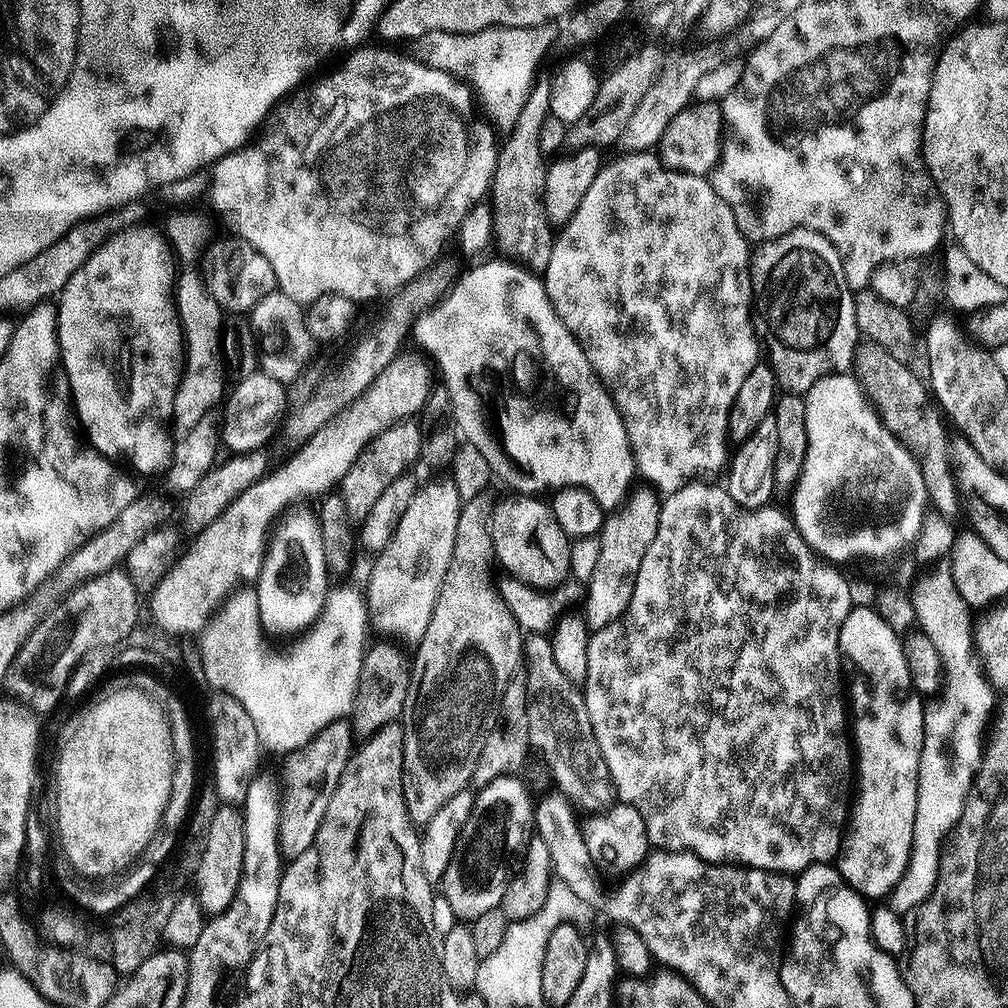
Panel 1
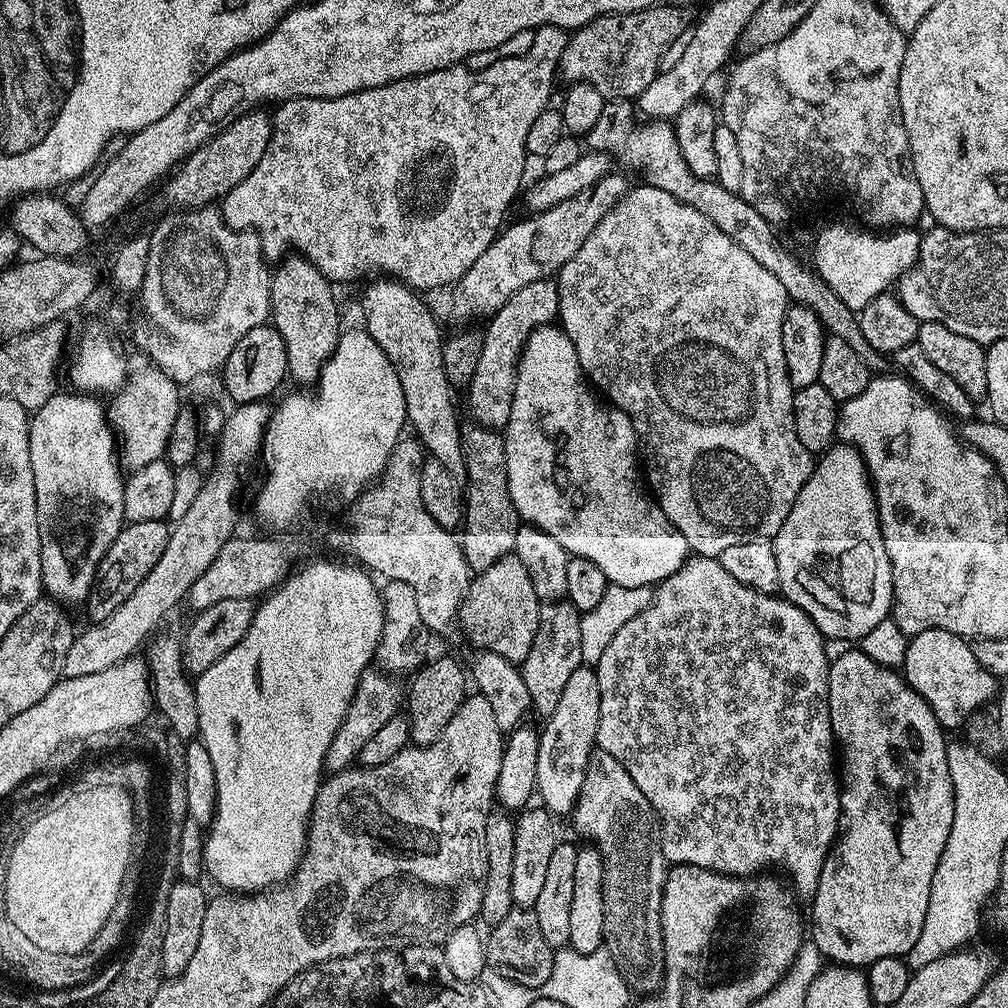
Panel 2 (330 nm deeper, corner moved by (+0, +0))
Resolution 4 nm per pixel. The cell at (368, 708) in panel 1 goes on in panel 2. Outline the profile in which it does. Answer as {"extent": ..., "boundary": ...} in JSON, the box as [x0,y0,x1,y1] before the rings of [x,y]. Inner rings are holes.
{"extent":[458,554,542,666],"boundary":[[[514,554],[503,556],[469,579],[464,601],[460,604],[458,628],[459,631],[464,631],[464,636],[473,644],[473,649],[493,652],[511,664],[520,666],[523,665],[526,654],[530,654],[530,646],[534,646],[541,603],[542,597],[534,590],[534,582],[530,582],[526,566],[522,566]]]}

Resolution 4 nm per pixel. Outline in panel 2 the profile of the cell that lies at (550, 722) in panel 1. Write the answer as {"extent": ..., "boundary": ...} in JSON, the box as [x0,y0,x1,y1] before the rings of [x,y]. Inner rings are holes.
{"extent":[570,750,669,994],"boundary":[[[594,750],[588,759],[588,765],[584,771],[582,778],[582,790],[576,799],[576,805],[572,808],[570,823],[576,827],[576,832],[580,836],[585,836],[585,841],[591,842],[595,848],[600,851],[602,858],[602,918],[604,919],[604,944],[608,953],[612,955],[612,960],[616,964],[616,968],[620,971],[620,976],[626,981],[629,989],[633,993],[652,994],[657,991],[656,988],[665,983],[664,978],[664,939],[662,938],[662,926],[660,925],[660,906],[662,904],[662,890],[664,889],[664,879],[668,876],[669,865],[664,858],[664,845],[662,843],[662,833],[660,831],[660,821],[652,803],[646,798],[646,794],[642,794],[642,790],[638,790],[638,786],[634,782],[634,778],[630,778],[630,774],[626,774],[626,766],[622,766],[622,762],[618,762],[618,758],[614,758],[614,754],[606,754],[605,752]]]}

